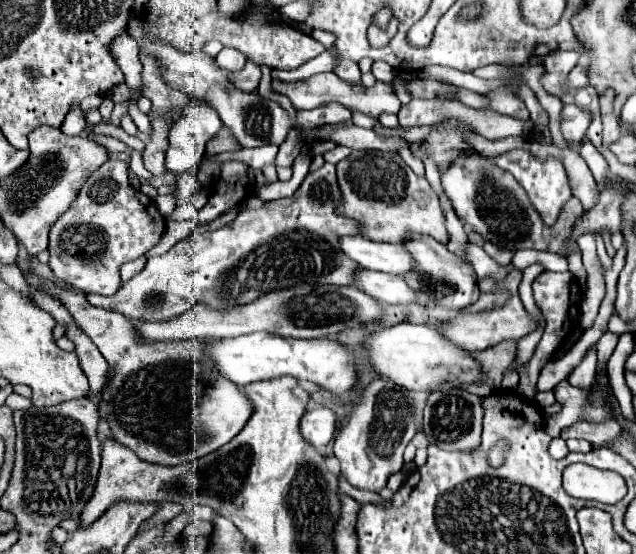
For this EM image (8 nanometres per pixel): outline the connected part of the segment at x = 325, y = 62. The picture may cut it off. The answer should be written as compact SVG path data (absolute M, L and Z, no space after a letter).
M324 50L320 56L312 58L310 62L306 62L294 71L282 71L272 70L272 78L278 78L284 82L296 82L312 76L312 74L318 74L318 72L334 72L334 68L338 66L338 58L330 52L330 50Z

